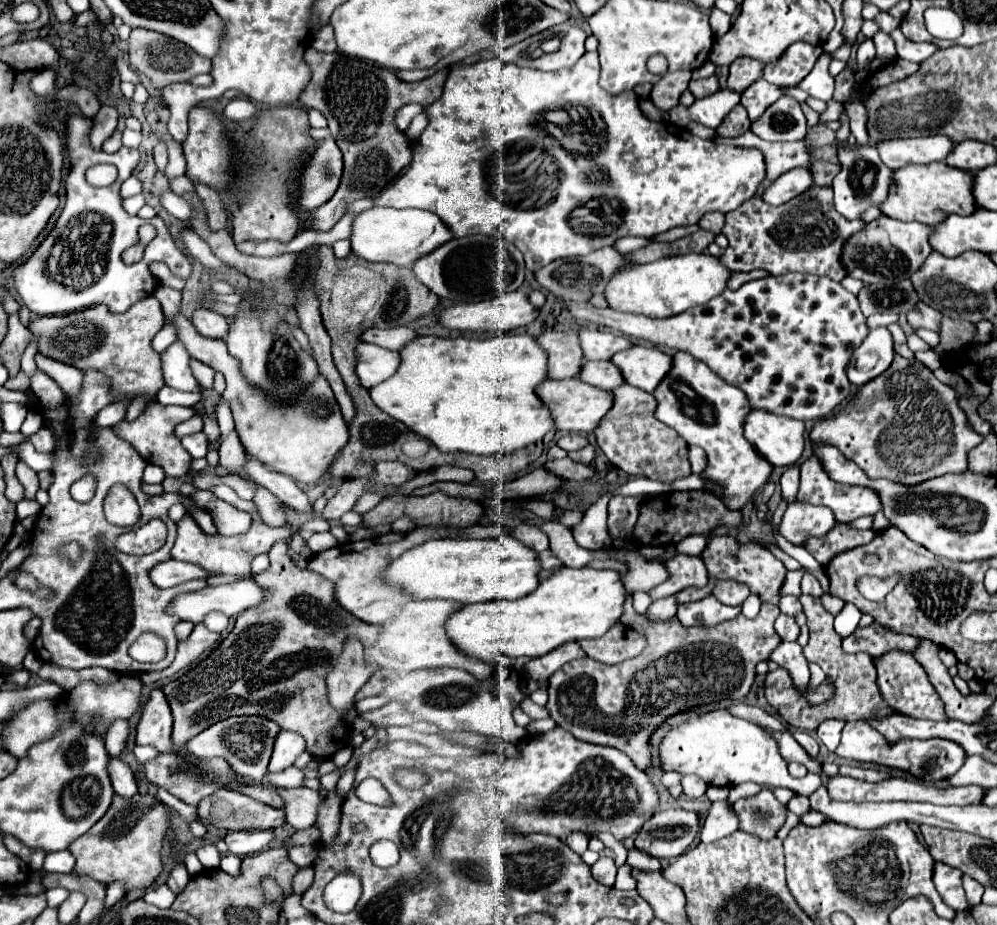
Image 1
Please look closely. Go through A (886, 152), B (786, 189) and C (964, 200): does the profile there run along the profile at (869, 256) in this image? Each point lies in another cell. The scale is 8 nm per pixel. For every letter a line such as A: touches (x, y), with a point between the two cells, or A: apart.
A: apart
B: apart
C: touches (907, 221)

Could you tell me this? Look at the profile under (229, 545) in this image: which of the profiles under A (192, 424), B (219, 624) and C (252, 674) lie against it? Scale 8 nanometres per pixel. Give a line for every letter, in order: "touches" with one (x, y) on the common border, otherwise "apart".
A: apart
B: apart
C: touches (272, 546)

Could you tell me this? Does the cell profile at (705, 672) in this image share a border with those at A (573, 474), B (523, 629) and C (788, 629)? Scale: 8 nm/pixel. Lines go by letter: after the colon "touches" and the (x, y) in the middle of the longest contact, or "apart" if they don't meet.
A: apart
B: touches (623, 609)
C: touches (775, 629)

